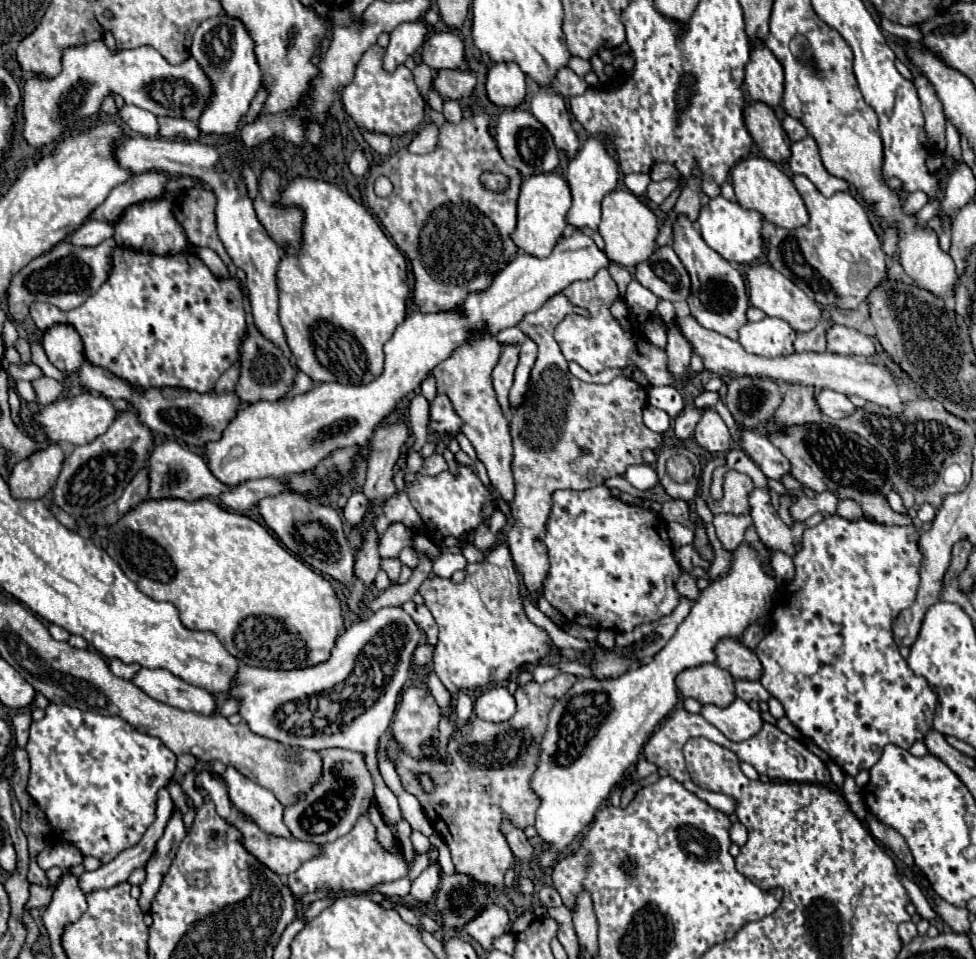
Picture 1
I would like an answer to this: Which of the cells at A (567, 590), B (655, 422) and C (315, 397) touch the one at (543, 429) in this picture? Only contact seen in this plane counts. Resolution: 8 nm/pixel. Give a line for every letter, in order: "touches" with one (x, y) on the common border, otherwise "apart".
A: touches (547, 520)
B: touches (646, 425)
C: touches (537, 309)

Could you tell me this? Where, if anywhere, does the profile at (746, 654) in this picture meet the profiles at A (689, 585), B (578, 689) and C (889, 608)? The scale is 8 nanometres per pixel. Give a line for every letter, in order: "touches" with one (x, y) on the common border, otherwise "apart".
A: apart
B: touches (718, 641)
C: touches (759, 661)

